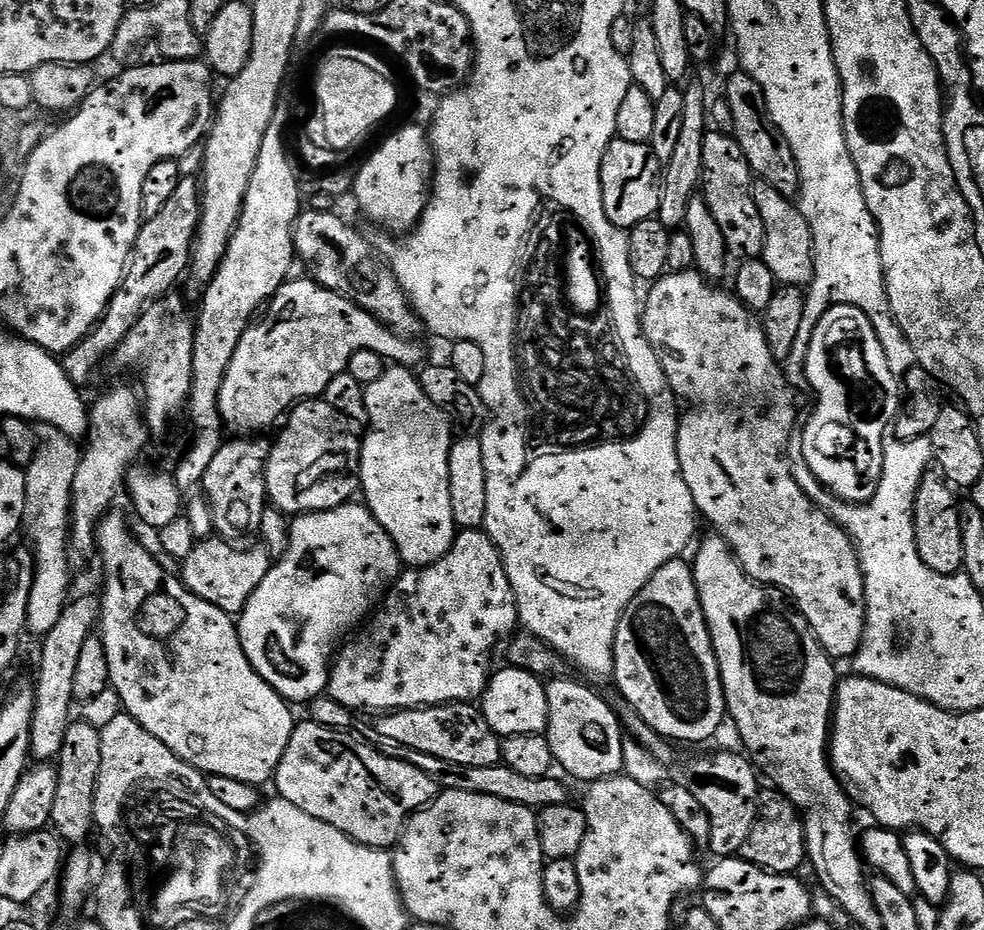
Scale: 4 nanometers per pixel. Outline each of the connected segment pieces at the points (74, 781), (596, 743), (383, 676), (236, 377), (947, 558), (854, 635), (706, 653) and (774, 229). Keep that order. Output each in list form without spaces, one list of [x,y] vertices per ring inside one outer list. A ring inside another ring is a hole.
[[[76,718],[69,723],[66,730],[66,738],[62,742],[62,750],[58,757],[58,794],[54,794],[54,810],[50,821],[51,827],[54,829],[57,837],[61,841],[76,840],[72,842],[80,842],[88,831],[93,831],[94,817],[94,798],[96,797],[96,783],[98,782],[98,774],[102,766],[102,738],[100,737],[100,729],[94,725],[90,725],[81,718]]]
[[[552,678],[547,681],[548,731],[552,758],[576,780],[591,782],[617,775],[623,769],[622,746],[626,736],[611,703],[592,688],[576,680]]]
[[[483,530],[461,531],[457,535],[456,541],[453,542],[452,549],[437,564],[431,564],[421,569],[408,568],[401,571],[399,580],[389,587],[382,603],[375,609],[371,619],[347,641],[347,643],[349,642],[348,645],[345,643],[339,649],[338,655],[335,657],[328,673],[327,695],[331,696],[334,702],[338,702],[341,708],[349,710],[373,708],[376,714],[397,712],[399,708],[425,708],[435,704],[467,704],[479,701],[483,697],[484,689],[488,687],[488,681],[494,671],[491,652],[499,646],[500,640],[505,639],[504,641],[507,641],[517,631],[517,628],[516,596],[512,593],[512,587],[504,569],[504,559],[500,556],[496,543]]]
[[[297,278],[289,279],[276,291],[276,295],[272,297],[270,303],[267,305],[266,311],[263,313],[263,316],[265,315],[264,321],[262,321],[262,316],[259,322],[253,323],[248,327],[246,334],[242,334],[242,342],[238,342],[238,350],[234,350],[234,358],[230,358],[230,370],[226,370],[226,378],[222,382],[222,390],[220,391],[220,416],[231,431],[232,428],[236,431],[233,433],[263,433],[260,432],[263,428],[270,427],[276,419],[279,421],[297,402],[323,397],[326,386],[330,386],[330,378],[334,378],[338,374],[345,372],[350,358],[354,358],[354,354],[358,354],[358,350],[374,350],[374,354],[378,354],[384,361],[391,362],[393,365],[409,370],[419,369],[421,365],[425,363],[424,348],[419,344],[421,342],[419,339],[399,336],[394,330],[387,328],[381,320],[374,318],[366,310],[362,310],[353,300],[347,300],[346,297],[339,296],[337,292],[332,292],[329,288],[323,288],[321,284],[317,284],[316,281],[311,278],[303,278],[304,280],[296,279]]]
[[[929,470],[918,486],[914,502],[914,534],[918,542],[918,554],[930,570],[947,576],[957,575],[963,566],[963,522],[956,502],[957,493],[939,471]]]
[[[668,272],[651,285],[646,292],[646,299],[642,304],[642,335],[648,339],[649,348],[656,352],[658,362],[662,362],[662,370],[668,379],[668,387],[676,395],[677,401],[684,409],[680,413],[680,429],[678,430],[678,462],[682,466],[682,474],[686,478],[686,486],[690,486],[690,494],[694,494],[696,511],[713,524],[715,535],[720,536],[732,547],[736,560],[744,568],[745,574],[754,581],[765,586],[777,584],[784,592],[789,592],[796,601],[795,607],[801,616],[807,620],[812,632],[818,638],[818,642],[828,651],[833,661],[841,662],[847,658],[855,657],[858,646],[862,642],[864,623],[866,622],[866,590],[864,589],[864,575],[860,565],[860,556],[856,552],[856,545],[846,534],[846,530],[834,523],[798,486],[798,482],[792,473],[792,462],[788,443],[792,440],[792,431],[796,428],[796,400],[794,389],[784,377],[784,369],[772,357],[770,346],[766,342],[764,325],[761,317],[741,302],[731,291],[724,286],[717,286],[709,282],[699,272]]]
[[[681,558],[666,562],[622,614],[614,642],[614,681],[620,687],[619,695],[658,735],[672,742],[685,740],[688,744],[700,744],[710,739],[723,726],[724,720],[726,724],[726,705],[720,667],[700,605],[692,564],[686,561]]]
[[[763,182],[753,183],[754,203],[758,205],[758,214],[762,214],[764,227],[764,254],[762,259],[774,273],[777,285],[803,289],[811,284],[816,275],[816,263],[812,257],[814,238],[806,218],[799,207],[789,197],[783,196],[774,186]]]

